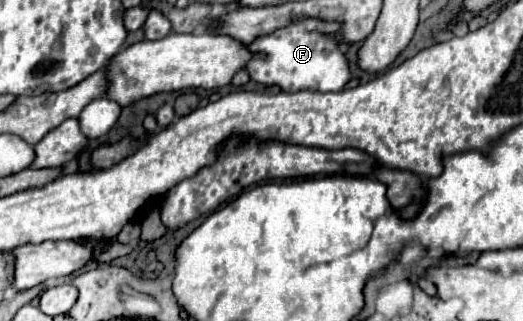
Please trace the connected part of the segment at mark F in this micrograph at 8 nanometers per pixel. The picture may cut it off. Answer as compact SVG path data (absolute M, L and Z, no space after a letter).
M308 18L304 22L294 22L274 34L262 36L250 44L252 52L264 52L266 60L248 62L248 74L254 82L266 86L280 86L284 92L338 92L350 80L350 68L346 56L338 50L338 42L326 38L326 34L336 32L340 26L336 22L320 22L316 18Z

